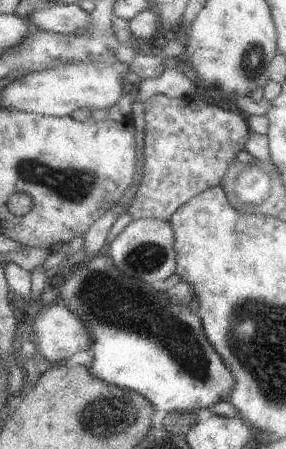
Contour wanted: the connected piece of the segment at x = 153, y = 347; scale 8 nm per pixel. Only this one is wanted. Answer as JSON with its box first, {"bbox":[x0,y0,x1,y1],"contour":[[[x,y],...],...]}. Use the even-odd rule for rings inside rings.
{"bbox":[55,251,232,415],"contour":[[[103,251],[89,260],[79,261],[73,274],[55,290],[57,304],[67,306],[67,310],[71,310],[71,314],[85,324],[89,336],[86,351],[91,354],[86,368],[91,376],[99,378],[101,382],[136,392],[147,400],[153,410],[167,413],[196,411],[204,415],[210,406],[225,401],[231,394],[232,372],[207,342],[198,313],[191,312],[187,306],[173,304],[165,291],[155,290],[146,282],[125,276]]]}

